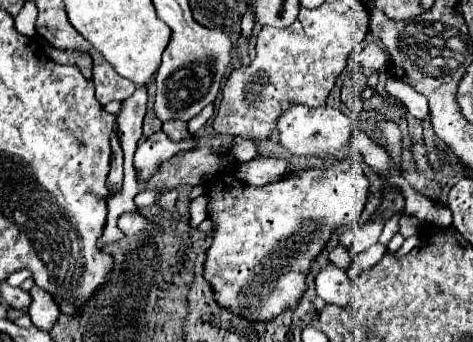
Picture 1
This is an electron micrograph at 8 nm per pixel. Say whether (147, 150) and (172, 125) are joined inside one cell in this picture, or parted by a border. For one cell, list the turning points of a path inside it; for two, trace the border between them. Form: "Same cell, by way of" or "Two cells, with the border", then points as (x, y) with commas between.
Two cells, with the border (162, 131), (165, 132), (165, 134), (167, 134), (167, 136), (171, 140), (174, 140), (175, 142), (189, 140), (189, 138), (192, 138), (193, 136)

